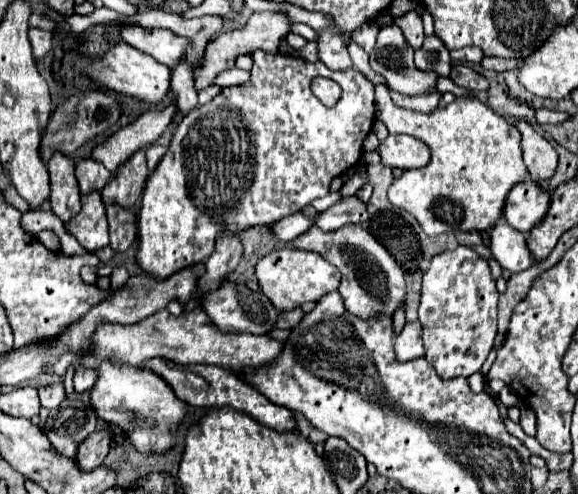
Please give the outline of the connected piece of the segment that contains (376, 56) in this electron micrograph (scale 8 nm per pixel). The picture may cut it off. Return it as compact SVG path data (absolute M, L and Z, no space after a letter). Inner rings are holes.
M386 25L378 33L378 41L374 51L370 53L370 67L384 77L388 89L400 93L400 95L426 95L436 87L438 75L436 73L424 73L416 69L414 65L414 49L404 41L402 31L396 25Z

